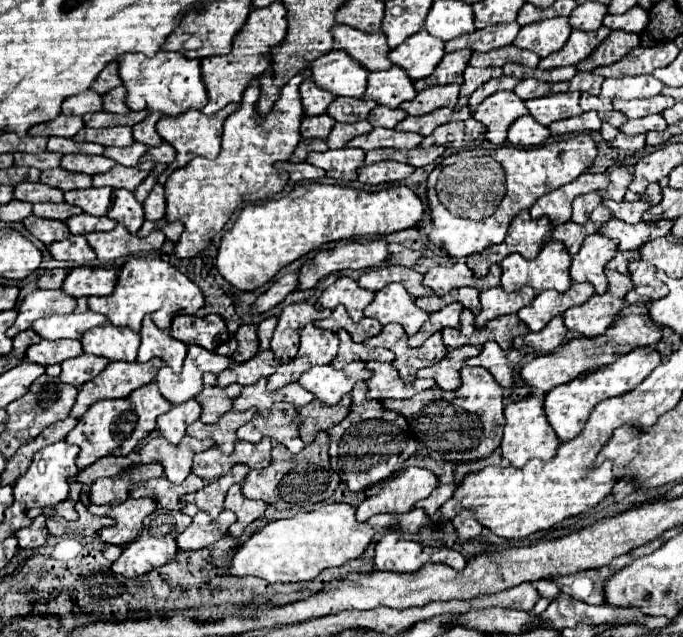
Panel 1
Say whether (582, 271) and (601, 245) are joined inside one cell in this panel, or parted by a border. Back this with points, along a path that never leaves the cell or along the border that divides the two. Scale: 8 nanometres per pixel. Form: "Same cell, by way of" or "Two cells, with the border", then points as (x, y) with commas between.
Same cell, by way of (593, 255)

